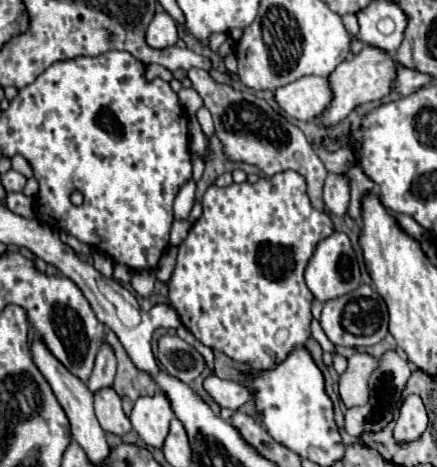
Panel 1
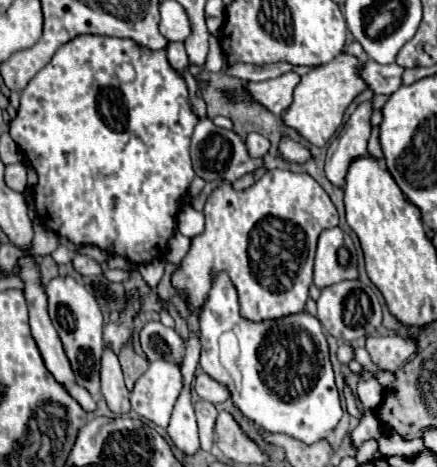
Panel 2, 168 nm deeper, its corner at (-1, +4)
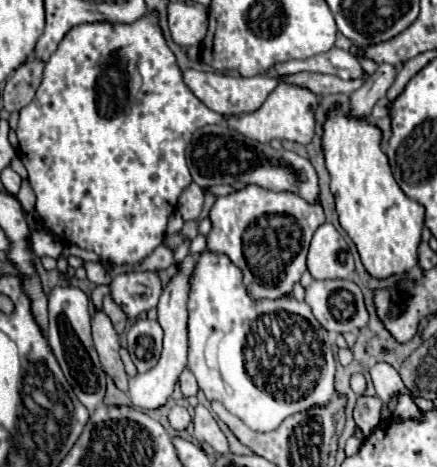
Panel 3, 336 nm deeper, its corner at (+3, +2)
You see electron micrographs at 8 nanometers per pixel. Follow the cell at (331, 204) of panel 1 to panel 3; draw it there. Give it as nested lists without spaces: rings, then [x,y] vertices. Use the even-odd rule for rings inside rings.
[[[379,64],[377,72],[371,74],[369,80],[357,92],[351,94],[347,114],[351,118],[365,118],[365,120],[369,120],[375,102],[385,96],[385,92],[393,84],[393,80],[395,80],[395,66]]]

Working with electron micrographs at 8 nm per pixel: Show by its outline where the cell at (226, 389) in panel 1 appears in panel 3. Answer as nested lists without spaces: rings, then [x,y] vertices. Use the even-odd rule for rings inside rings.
[[[183,370],[183,374],[179,376],[179,386],[181,386],[181,392],[183,392],[185,398],[197,396],[197,392],[199,392],[197,380],[193,378],[193,372],[191,370]]]

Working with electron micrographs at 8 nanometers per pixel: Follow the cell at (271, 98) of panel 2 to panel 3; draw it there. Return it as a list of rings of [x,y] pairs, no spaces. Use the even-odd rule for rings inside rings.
[[[187,70],[183,72],[185,84],[191,88],[191,92],[211,110],[223,114],[223,116],[237,116],[237,114],[251,114],[253,110],[259,110],[265,102],[265,98],[281,84],[279,78],[271,76],[233,76],[233,74],[217,74],[217,72],[199,72],[199,70]]]

